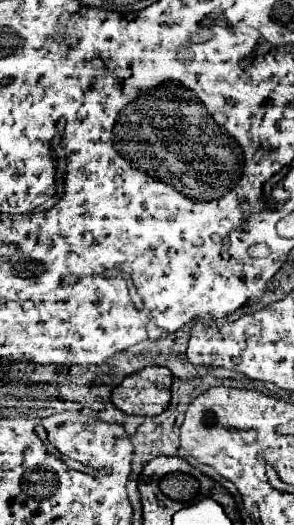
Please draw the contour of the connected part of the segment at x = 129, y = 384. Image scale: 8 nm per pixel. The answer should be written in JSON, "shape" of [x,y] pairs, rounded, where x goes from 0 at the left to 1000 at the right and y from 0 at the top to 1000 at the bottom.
{"shape":[[[500,697],[432,716],[378,750],[391,777],[452,792],[534,792],[582,762],[582,709],[554,697]]]}

